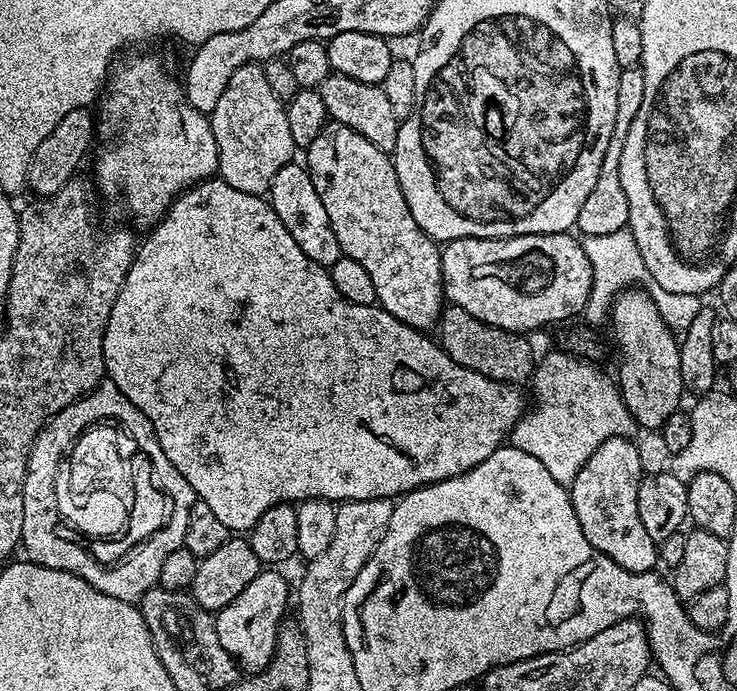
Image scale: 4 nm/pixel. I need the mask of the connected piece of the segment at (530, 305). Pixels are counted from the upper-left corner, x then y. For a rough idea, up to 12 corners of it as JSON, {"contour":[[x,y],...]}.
{"contour":[[568,232],[443,245],[448,304],[521,334],[585,311]]}

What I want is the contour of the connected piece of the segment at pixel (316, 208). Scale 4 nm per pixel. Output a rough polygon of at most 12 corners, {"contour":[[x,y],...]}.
{"contour":[[282,166],[268,187],[274,214],[310,262],[342,254],[307,167]]}

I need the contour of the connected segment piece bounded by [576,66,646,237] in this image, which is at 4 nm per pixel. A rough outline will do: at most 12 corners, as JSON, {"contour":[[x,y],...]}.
{"contour":[[643,67],[623,69],[618,118],[598,182],[576,219],[581,237],[628,228],[624,139],[646,98]]}

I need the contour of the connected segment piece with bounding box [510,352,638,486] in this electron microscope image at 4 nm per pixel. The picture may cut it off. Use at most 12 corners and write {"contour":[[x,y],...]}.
{"contour":[[550,352],[510,444],[571,486],[638,425],[613,377]]}

